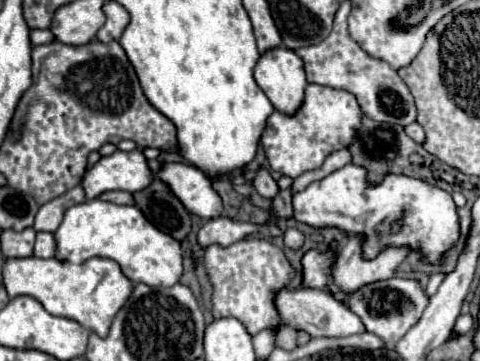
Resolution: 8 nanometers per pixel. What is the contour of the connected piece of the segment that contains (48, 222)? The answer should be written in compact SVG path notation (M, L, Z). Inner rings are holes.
M76 185L76 187L72 187L70 191L66 191L64 195L60 195L60 197L56 197L56 199L44 203L44 205L38 209L38 213L36 213L34 229L36 229L36 231L50 231L50 233L54 233L54 231L58 229L58 225L62 223L66 209L70 209L72 205L78 205L78 203L82 203L82 201L86 201L84 191L82 191L80 185Z

